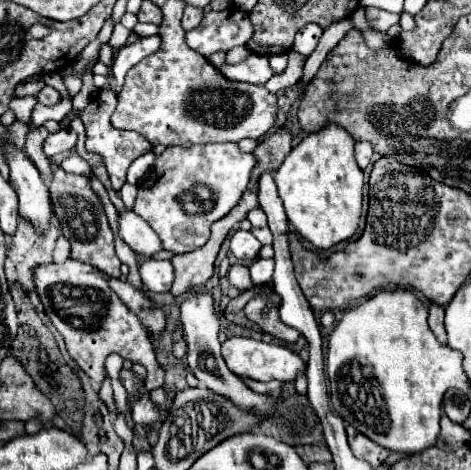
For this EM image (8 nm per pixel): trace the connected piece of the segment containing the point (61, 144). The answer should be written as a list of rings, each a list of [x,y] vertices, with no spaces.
[[[62,128],[61,132],[49,134],[43,150],[47,152],[47,156],[53,156],[53,154],[59,154],[63,150],[75,148],[75,144],[77,144],[77,132],[73,132],[71,128]]]

